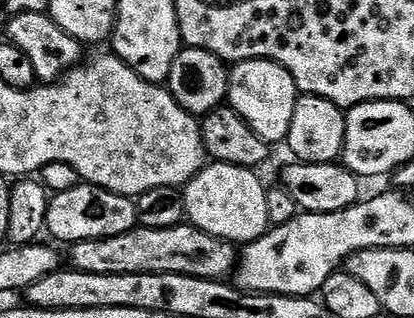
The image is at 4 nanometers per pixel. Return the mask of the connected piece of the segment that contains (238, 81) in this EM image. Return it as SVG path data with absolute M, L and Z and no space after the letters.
M268 59L236 63L229 74L229 106L249 125L249 129L253 129L253 133L257 133L257 137L272 145L282 144L289 133L289 125L293 125L293 109L297 109L301 94L291 74Z

